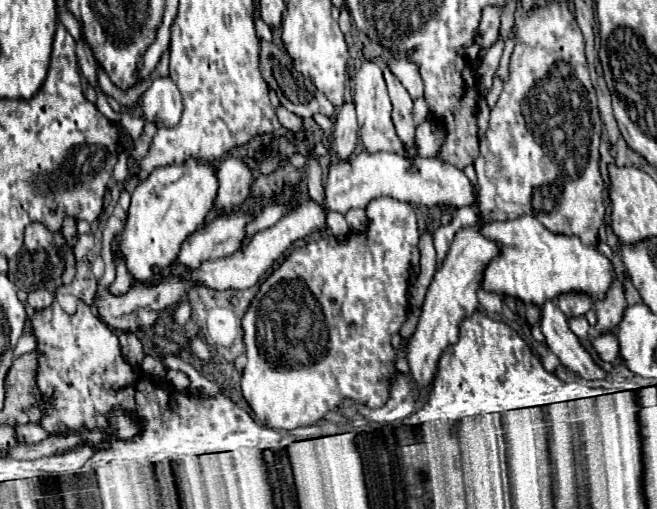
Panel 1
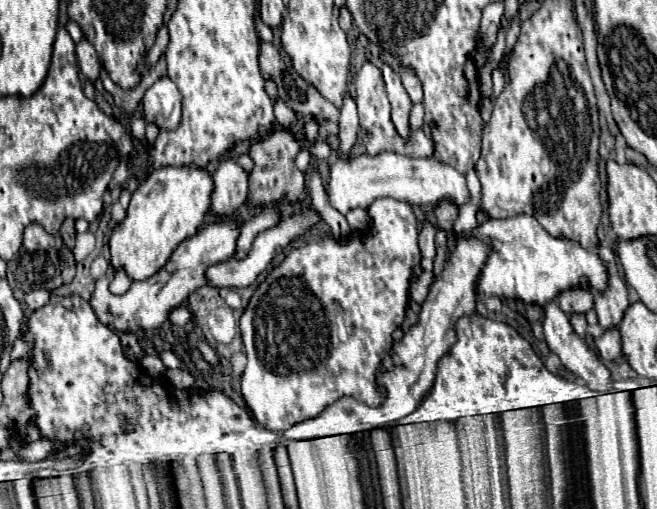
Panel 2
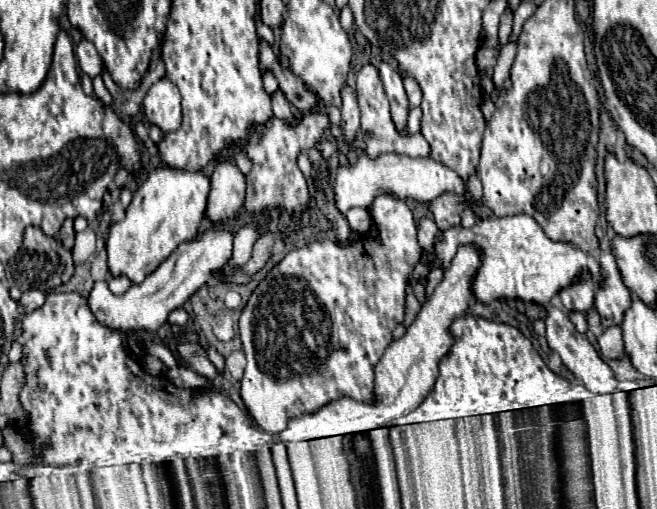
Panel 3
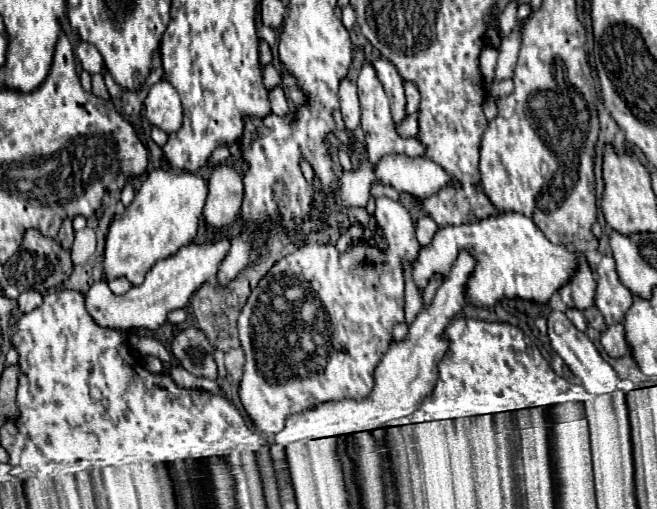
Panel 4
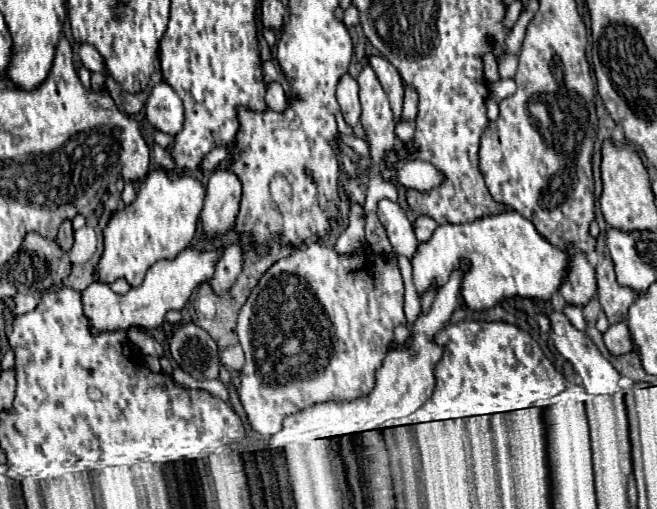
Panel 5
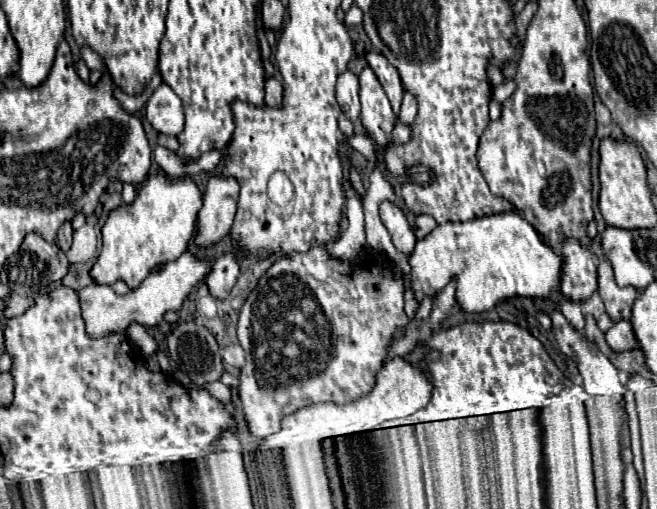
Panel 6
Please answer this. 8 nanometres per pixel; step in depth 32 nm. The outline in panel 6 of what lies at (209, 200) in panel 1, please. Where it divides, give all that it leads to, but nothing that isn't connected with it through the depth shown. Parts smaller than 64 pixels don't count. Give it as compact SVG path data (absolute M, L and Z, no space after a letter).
M166 174L148 176L148 180L140 186L134 202L114 208L110 212L108 220L104 222L104 226L102 226L104 244L102 244L102 252L100 252L98 260L94 262L94 266L90 270L92 280L96 284L108 284L108 286L122 280L122 282L126 282L128 288L138 288L142 284L144 276L148 276L148 272L152 272L152 268L156 268L160 264L168 264L168 260L176 260L176 256L180 256L180 252L184 252L188 248L188 242L194 238L196 214L198 214L200 206L202 206L202 194L190 178L170 180Z

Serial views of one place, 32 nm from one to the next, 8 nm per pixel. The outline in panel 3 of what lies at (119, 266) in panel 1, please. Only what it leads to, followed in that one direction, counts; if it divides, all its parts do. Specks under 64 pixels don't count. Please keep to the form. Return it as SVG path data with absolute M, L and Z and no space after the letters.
M118 276L118 278L112 278L108 284L110 284L110 290L112 290L114 294L124 294L124 292L130 288L132 282L130 282L126 276Z

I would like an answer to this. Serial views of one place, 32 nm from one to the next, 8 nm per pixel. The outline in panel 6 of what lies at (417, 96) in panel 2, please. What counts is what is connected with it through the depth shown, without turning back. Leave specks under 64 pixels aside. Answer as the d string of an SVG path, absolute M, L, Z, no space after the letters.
M406 92L402 106L400 106L400 112L398 112L398 122L410 126L414 122L414 118L416 118L416 98Z

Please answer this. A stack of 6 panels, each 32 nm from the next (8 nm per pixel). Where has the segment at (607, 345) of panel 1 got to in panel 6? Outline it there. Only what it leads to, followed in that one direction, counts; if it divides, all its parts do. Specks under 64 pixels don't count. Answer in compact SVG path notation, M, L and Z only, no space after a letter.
M626 320L616 322L616 324L606 332L606 340L608 340L610 348L616 350L616 352L624 352L624 350L638 348L638 344L636 344L636 334L632 332L632 324L626 322Z

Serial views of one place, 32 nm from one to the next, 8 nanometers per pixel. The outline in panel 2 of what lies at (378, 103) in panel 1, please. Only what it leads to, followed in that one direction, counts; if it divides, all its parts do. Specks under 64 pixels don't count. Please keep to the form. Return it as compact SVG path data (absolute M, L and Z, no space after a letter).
M366 62L358 74L356 74L356 104L358 104L358 114L360 114L360 128L364 134L364 144L366 144L366 152L370 156L376 156L380 152L396 152L396 154L406 154L406 156L432 156L434 152L434 144L432 140L426 136L423 127L412 134L412 140L400 140L400 136L396 136L396 128L392 128L392 120L390 120L390 104L384 92L384 82L380 76L380 68L374 66L372 62Z

